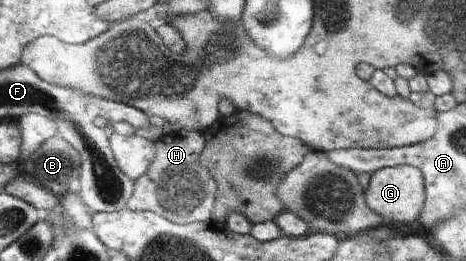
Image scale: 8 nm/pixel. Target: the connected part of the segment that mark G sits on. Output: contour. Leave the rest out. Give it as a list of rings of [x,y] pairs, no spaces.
[[[400,165],[380,169],[370,177],[370,185],[364,190],[366,205],[392,223],[410,223],[418,217],[424,205],[424,183],[422,173],[416,167]]]

